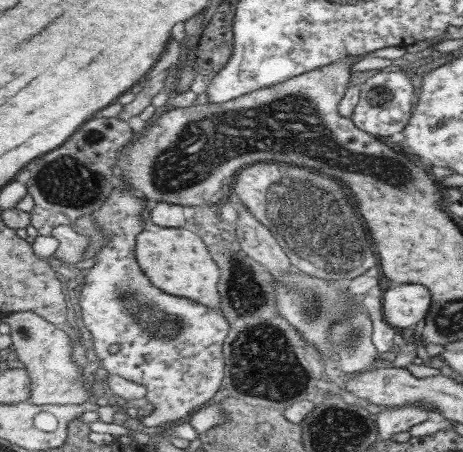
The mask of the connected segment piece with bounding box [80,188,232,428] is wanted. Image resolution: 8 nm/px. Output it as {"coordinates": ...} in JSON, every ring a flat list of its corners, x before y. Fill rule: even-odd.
{"coordinates":[[116,188,109,196,108,204,104,204,102,210,98,210,92,216,103,228,103,234,109,238,109,243,96,254,97,263,89,269,87,276,82,278,83,290,80,296,83,322,95,339,93,357,101,361,102,369,107,374,117,374,148,387,146,399,153,404,154,410,141,420,148,428,168,422,179,422,215,400,220,388,223,388,226,376,224,344,232,330,230,320,222,312,193,298,166,294,164,290,156,288,144,272,137,249,140,233,147,227,144,214,149,201,148,198,144,198,144,193,138,190],[112,344,120,345,120,350,116,354,110,353]]}

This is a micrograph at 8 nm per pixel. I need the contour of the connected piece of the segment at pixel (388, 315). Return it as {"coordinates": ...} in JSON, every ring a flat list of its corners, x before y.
{"coordinates":[[392,284,380,298,383,319,390,326,400,329,408,329,424,320,432,304,428,288,420,284]]}

